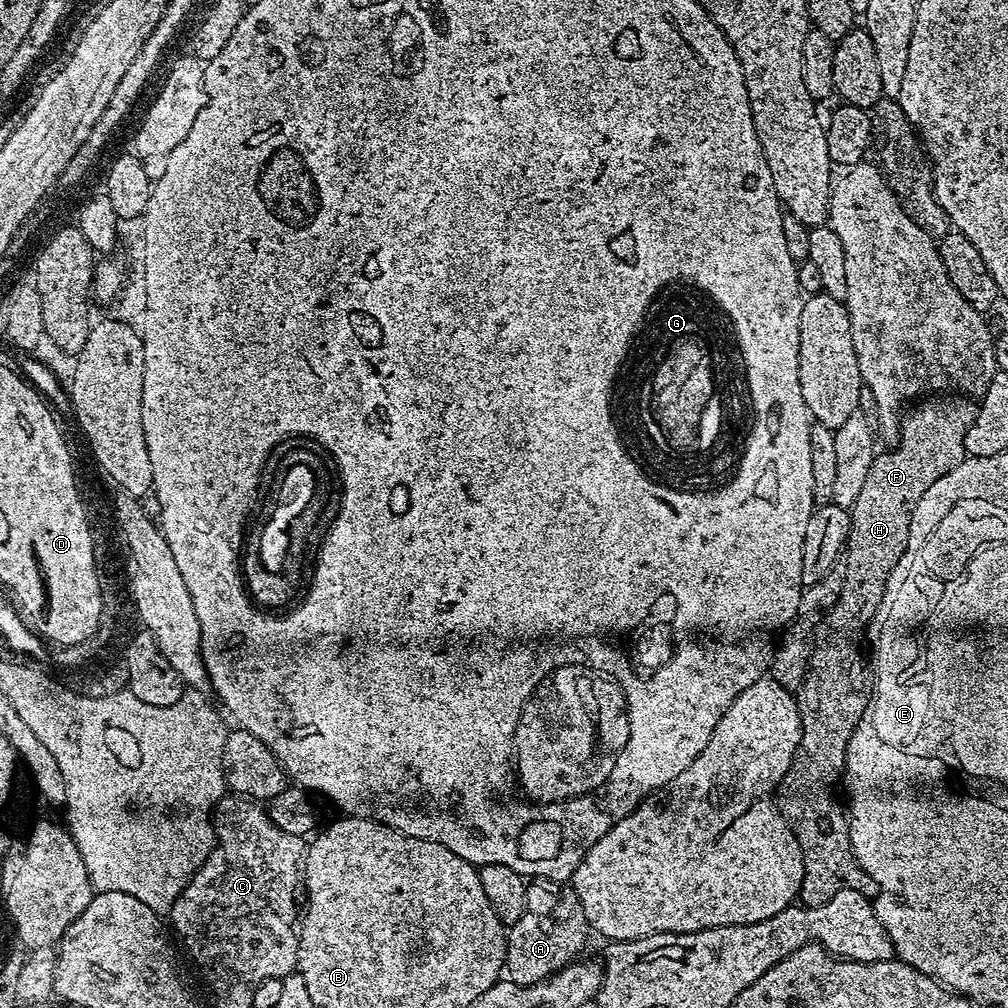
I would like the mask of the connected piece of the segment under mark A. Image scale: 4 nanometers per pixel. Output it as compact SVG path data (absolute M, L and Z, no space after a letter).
M535 879L528 884L526 904L522 918L511 925L506 934L505 973L516 985L533 985L552 976L583 953L581 950L590 937L585 911L570 886L561 887L557 881Z

